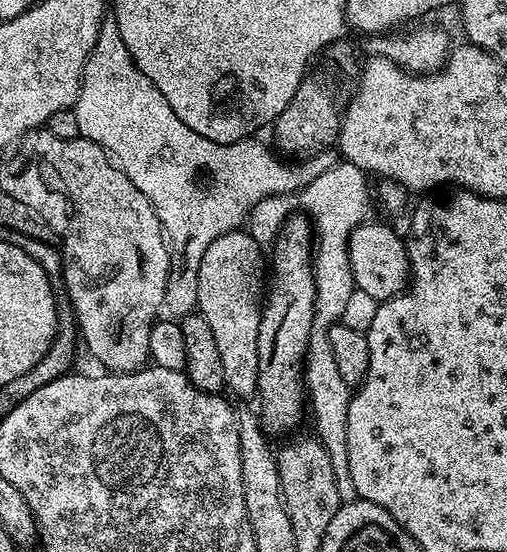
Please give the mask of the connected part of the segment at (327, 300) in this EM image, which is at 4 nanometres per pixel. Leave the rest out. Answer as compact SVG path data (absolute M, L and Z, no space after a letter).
M113 17L104 18L97 41L93 45L93 53L89 53L85 61L83 80L73 110L80 136L104 147L125 173L125 177L129 177L129 181L133 181L133 185L137 185L137 189L145 193L149 205L153 205L157 213L171 252L171 272L165 285L162 310L172 320L181 321L197 308L197 273L201 269L201 257L205 257L205 249L209 249L209 245L213 245L217 237L240 230L246 224L243 222L251 210L249 230L260 245L274 244L279 230L283 228L283 222L296 208L313 217L313 231L316 235L312 258L315 317L305 360L305 399L309 404L310 414L311 411L315 414L314 434L325 453L329 453L329 461L333 464L333 477L337 477L340 504L354 503L357 496L353 489L353 477L349 477L349 401L353 391L341 378L341 372L337 369L337 357L333 357L333 349L327 335L332 325L342 320L346 304L357 289L349 265L347 245L351 230L368 218L368 176L360 171L357 165L340 161L298 194L283 195L283 187L287 187L289 163L281 159L271 159L272 148L258 143L258 138L244 137L235 143L209 141L209 137L205 137L188 120L177 117L161 89L153 85L153 81L149 81L149 77L145 77L141 69L137 69L129 49L125 49L125 41L121 41L121 29L117 29L117 21Z

